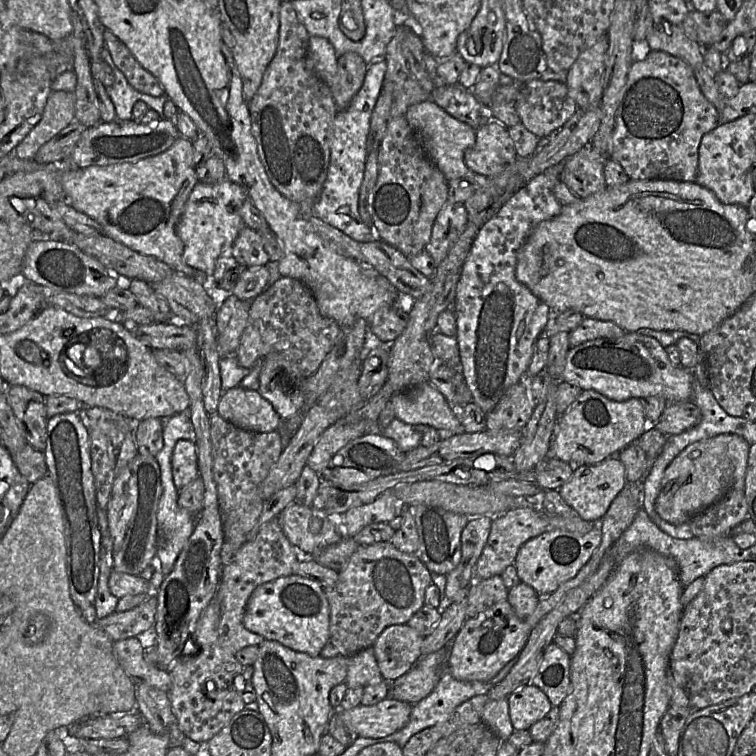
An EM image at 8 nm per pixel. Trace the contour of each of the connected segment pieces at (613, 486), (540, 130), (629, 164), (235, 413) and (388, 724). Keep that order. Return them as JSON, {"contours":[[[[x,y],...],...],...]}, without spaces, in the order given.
{"contours":[[[[613,456],[599,464],[574,467],[572,477],[558,491],[583,520],[600,522],[626,482],[625,466],[618,456]]],[[[539,79],[524,83],[515,100],[514,107],[527,130],[540,140],[545,140],[576,113],[578,106],[571,97],[565,83],[558,81],[541,81]]],[[[650,51],[644,58],[633,61],[623,88],[623,96],[615,113],[615,125],[612,133],[609,158],[619,163],[630,180],[675,180],[695,182],[698,173],[698,155],[702,137],[720,124],[718,109],[702,93],[692,68],[682,59],[662,51]]],[[[235,387],[224,391],[217,413],[235,426],[253,432],[272,432],[282,421],[272,404],[258,391]]],[[[386,697],[371,706],[360,704],[349,710],[340,708],[339,715],[358,737],[380,738],[403,728],[409,721],[412,706],[408,702]]]]}

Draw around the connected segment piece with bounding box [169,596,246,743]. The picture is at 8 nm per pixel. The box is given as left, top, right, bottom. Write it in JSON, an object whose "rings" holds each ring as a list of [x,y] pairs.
{"rings":[[[214,596],[200,615],[187,644],[182,646],[181,655],[169,670],[172,680],[169,697],[179,729],[186,737],[199,743],[207,743],[246,706],[236,688],[236,677],[244,666],[218,641],[220,611],[220,603]]]}

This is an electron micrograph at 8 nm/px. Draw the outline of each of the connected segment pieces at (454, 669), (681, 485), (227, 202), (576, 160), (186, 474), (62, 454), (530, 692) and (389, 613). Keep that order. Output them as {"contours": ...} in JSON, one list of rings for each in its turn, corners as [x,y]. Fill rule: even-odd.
{"contours":[[[[508,600],[493,605],[476,617],[465,620],[462,628],[451,642],[447,671],[455,679],[461,681],[490,681],[509,661],[519,655],[532,628],[526,620],[522,620],[516,615]]],[[[722,434],[689,444],[666,468],[655,510],[672,524],[688,522],[732,489],[743,489],[750,444],[736,434]]],[[[228,178],[216,184],[198,182],[193,187],[176,227],[183,243],[182,261],[185,265],[212,277],[217,260],[232,256],[234,241],[245,226],[240,208],[247,198],[247,190]]],[[[590,145],[563,162],[560,181],[579,198],[587,198],[607,188],[604,177],[605,159]]],[[[182,439],[175,444],[171,466],[173,482],[178,491],[199,477],[198,453],[194,441]]],[[[78,412],[58,414],[47,421],[46,446],[43,450],[48,473],[60,499],[65,526],[67,573],[71,598],[82,610],[93,605],[100,573],[101,532],[98,527],[96,489],[91,469],[90,441]]],[[[533,684],[526,685],[508,697],[509,717],[514,730],[529,730],[551,709],[545,693]]],[[[391,541],[359,546],[347,566],[339,571],[337,582],[323,587],[330,606],[330,642],[344,657],[373,646],[386,627],[406,624],[424,606],[425,591],[432,582],[431,572],[418,557],[398,550]]]]}

